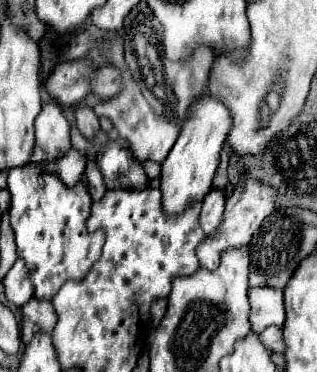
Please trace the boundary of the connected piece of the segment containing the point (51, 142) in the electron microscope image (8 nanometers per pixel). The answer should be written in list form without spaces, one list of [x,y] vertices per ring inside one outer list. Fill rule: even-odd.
[[[47,102],[41,106],[35,118],[35,142],[47,152],[49,160],[59,158],[71,148],[69,144],[69,122],[61,112],[57,102]]]

